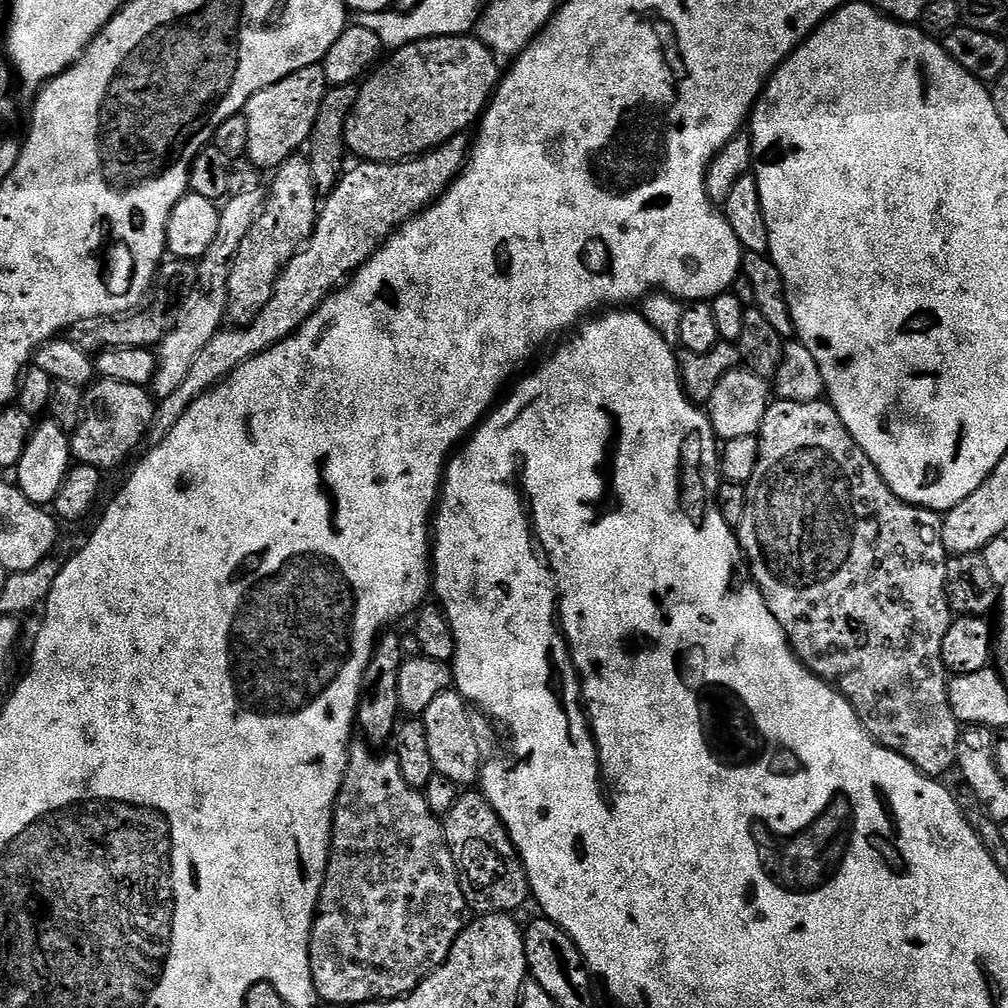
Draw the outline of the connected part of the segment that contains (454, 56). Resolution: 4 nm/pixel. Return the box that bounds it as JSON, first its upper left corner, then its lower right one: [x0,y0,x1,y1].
[344,34,502,164]

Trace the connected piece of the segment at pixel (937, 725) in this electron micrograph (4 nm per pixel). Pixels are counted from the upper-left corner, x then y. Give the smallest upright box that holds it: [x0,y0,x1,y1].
[738,399,962,778]

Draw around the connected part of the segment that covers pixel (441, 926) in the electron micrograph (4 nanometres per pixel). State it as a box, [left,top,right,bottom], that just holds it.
[308,742,470,1004]

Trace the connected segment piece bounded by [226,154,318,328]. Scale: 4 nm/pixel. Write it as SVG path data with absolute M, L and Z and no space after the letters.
M307 155L292 156L281 168L275 169L273 176L276 177L272 180L272 189L267 189L264 206L250 226L246 238L242 238L238 254L232 259L226 320L229 325L238 328L244 328L258 318L266 302L270 302L280 271L296 257L316 228L318 189L310 174Z

